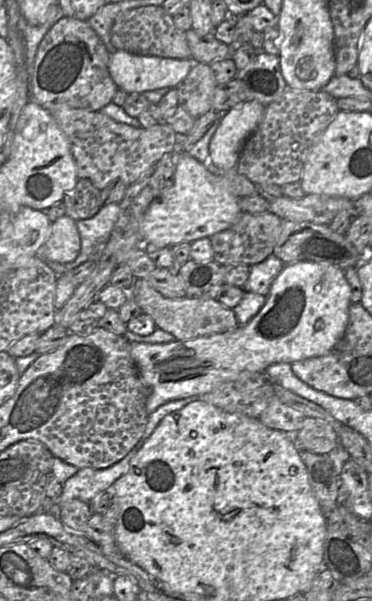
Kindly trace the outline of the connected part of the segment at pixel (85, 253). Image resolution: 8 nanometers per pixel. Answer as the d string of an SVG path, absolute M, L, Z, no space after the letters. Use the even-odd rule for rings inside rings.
M111 202L101 206L94 216L88 219L75 220L81 241L80 252L76 259L69 263L44 262L57 275L64 274L93 257L96 263L117 221L118 214L119 204Z

